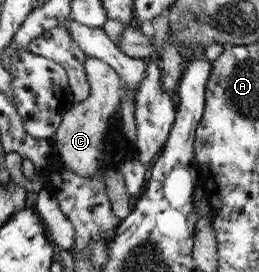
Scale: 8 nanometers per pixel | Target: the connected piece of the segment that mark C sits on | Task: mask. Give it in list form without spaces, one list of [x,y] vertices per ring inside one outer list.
[[[86,58],[84,68],[87,74],[90,94],[82,103],[72,104],[63,116],[58,130],[54,134],[54,149],[59,154],[59,165],[76,174],[93,177],[101,165],[101,146],[109,126],[110,118],[121,109],[120,99],[122,86],[118,73],[106,62],[94,58]]]

